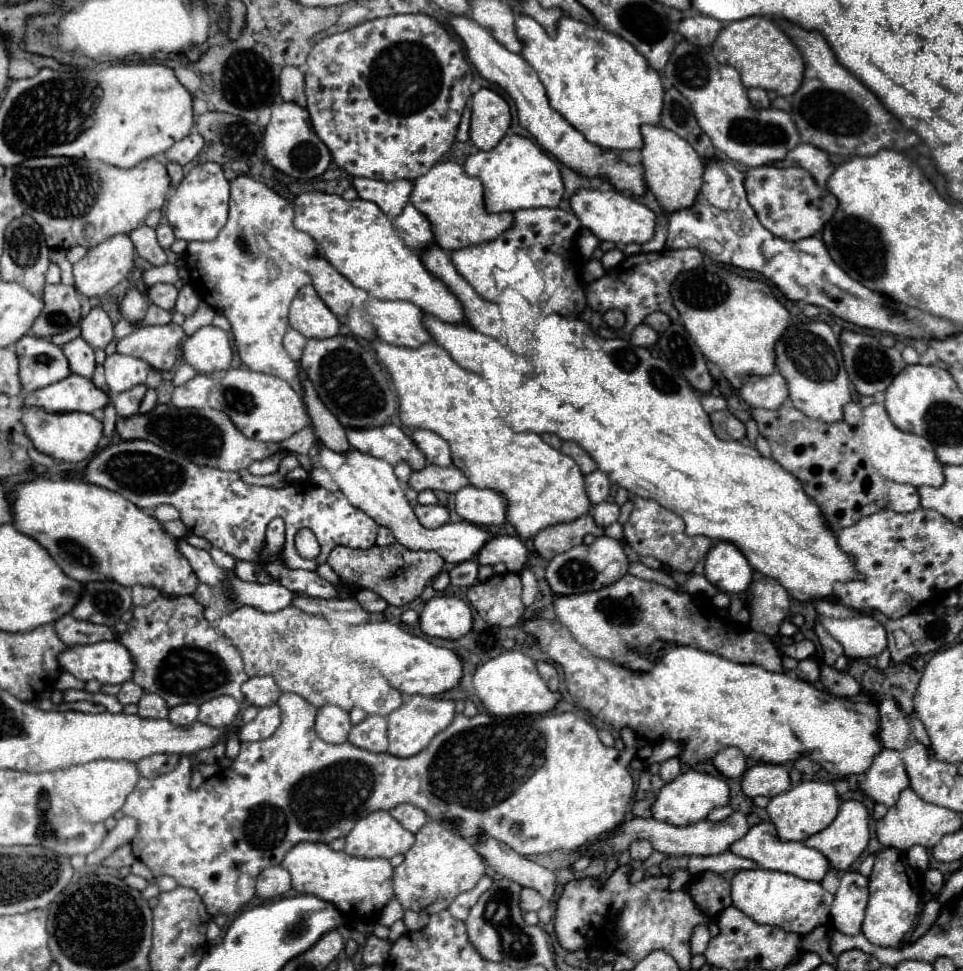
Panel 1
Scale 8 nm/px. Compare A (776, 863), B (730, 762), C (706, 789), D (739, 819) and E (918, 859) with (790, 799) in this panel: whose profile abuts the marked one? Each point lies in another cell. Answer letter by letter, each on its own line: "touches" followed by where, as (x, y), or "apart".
A: touches (779, 836)
B: apart
C: apart
D: apart
E: apart

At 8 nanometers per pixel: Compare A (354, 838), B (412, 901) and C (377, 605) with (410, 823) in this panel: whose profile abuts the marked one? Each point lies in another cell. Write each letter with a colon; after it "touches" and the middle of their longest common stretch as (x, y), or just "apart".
A: touches (400, 823)
B: touches (422, 825)
C: apart

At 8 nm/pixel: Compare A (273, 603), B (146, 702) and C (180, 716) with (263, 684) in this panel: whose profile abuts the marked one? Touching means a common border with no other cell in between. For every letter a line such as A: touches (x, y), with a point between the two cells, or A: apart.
A: apart
B: apart
C: apart

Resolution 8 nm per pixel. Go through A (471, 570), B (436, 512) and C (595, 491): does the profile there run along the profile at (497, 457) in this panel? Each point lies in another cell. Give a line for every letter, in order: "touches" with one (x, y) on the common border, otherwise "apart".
A: apart
B: apart
C: touches (587, 498)

